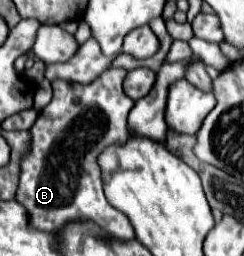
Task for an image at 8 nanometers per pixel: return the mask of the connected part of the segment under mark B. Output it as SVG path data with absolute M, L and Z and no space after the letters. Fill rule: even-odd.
M109 68L89 84L53 80L53 98L31 128L31 152L21 162L17 202L23 204L33 228L55 232L71 220L93 220L117 240L131 240L133 228L125 214L109 206L103 194L97 156L111 144L127 140L127 116L133 100L123 92L127 70Z

